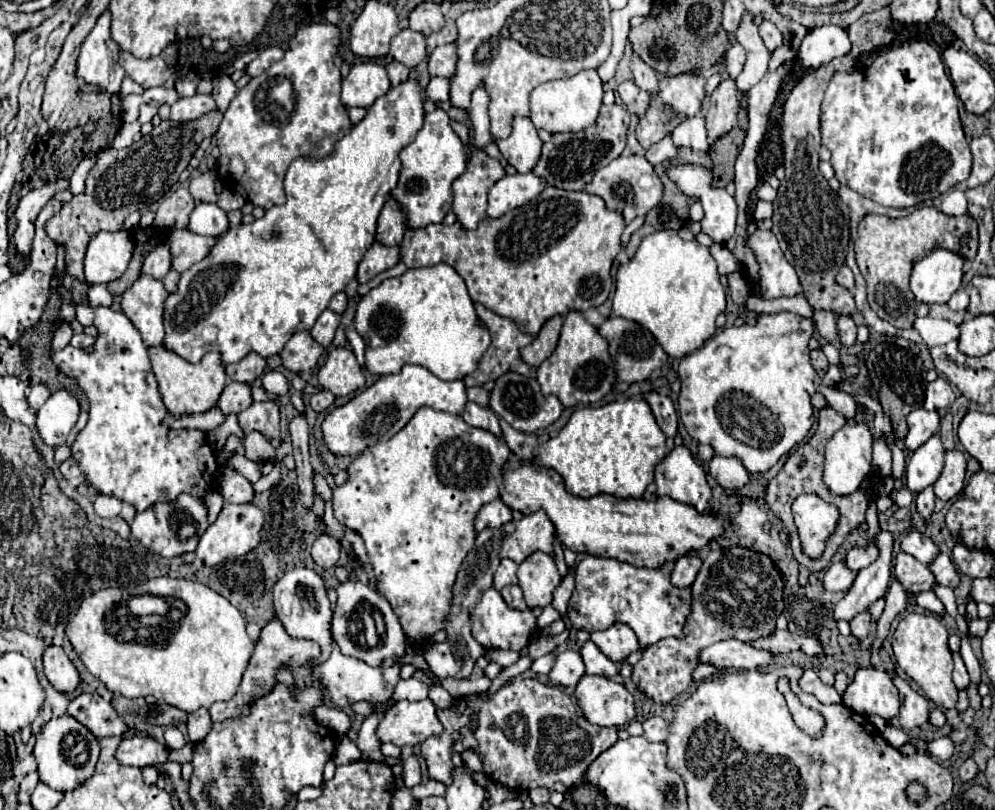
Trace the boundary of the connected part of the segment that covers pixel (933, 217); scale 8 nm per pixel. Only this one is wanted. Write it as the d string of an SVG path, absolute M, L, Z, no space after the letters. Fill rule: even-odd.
M920 207L914 213L890 219L884 215L866 215L858 225L856 263L866 279L868 303L872 311L896 329L912 329L916 319L916 299L910 291L910 273L916 261L924 259L934 247L960 249L970 261L978 251L978 225L970 215L948 217L936 207Z

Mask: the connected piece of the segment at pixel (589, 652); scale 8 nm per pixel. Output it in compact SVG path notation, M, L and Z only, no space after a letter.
M586 641L582 645L580 655L586 665L586 675L604 675L604 677L618 675L618 665L612 663L606 655L602 655L602 651L592 641Z

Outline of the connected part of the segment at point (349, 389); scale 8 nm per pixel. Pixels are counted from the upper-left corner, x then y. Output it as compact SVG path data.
M344 347L328 351L326 363L318 371L318 381L326 391L334 393L336 397L352 395L366 385L362 367L358 365L354 353Z

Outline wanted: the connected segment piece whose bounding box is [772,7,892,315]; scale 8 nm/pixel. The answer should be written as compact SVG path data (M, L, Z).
M890 7L862 15L848 29L852 51L840 59L834 59L818 71L808 73L788 95L782 115L782 147L784 147L784 165L786 177L778 187L778 197L774 201L772 233L776 235L780 249L786 259L794 265L800 283L804 287L804 297L814 309L828 309L836 315L852 315L856 309L854 297L848 289L836 285L834 277L844 265L844 247L850 239L848 229L848 207L840 201L836 191L830 191L828 181L818 169L818 151L820 151L820 103L824 91L834 77L834 73L854 73L854 61L860 53L872 51L874 47L886 45L890 41Z

